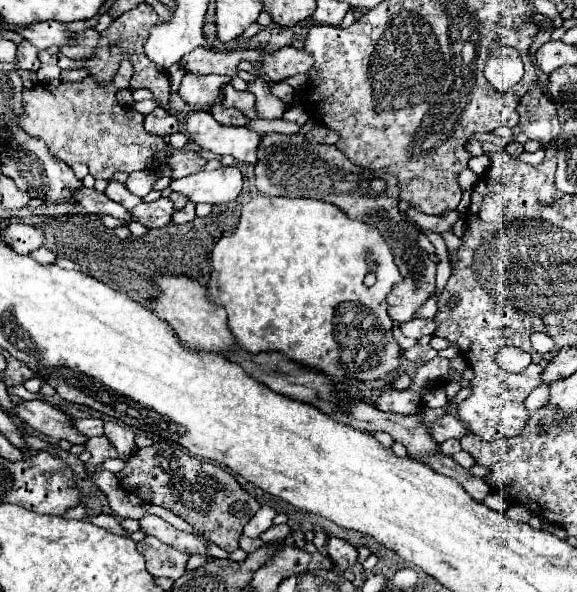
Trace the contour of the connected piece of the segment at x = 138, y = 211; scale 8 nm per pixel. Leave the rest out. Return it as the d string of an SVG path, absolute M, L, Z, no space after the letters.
M157 199L153 203L139 203L135 209L129 211L133 221L153 229L153 227L165 227L167 223L171 223L171 215L173 215L173 203L171 199Z

